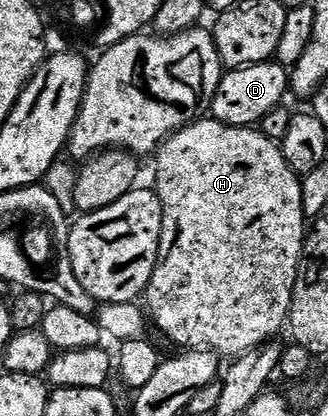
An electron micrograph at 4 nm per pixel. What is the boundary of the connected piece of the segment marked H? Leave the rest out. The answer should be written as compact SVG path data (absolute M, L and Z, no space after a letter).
M203 116L188 126L183 126L171 134L156 151L158 158L158 186L156 193L162 201L162 239L158 263L152 280L146 286L144 306L149 317L178 345L186 350L213 350L219 356L241 356L250 350L256 350L265 342L271 341L287 325L290 305L294 299L294 289L298 271L302 269L302 259L306 249L308 219L306 203L302 193L302 178L290 167L282 154L282 147L275 139L267 138L261 129L249 126L229 126L217 122L212 116Z

